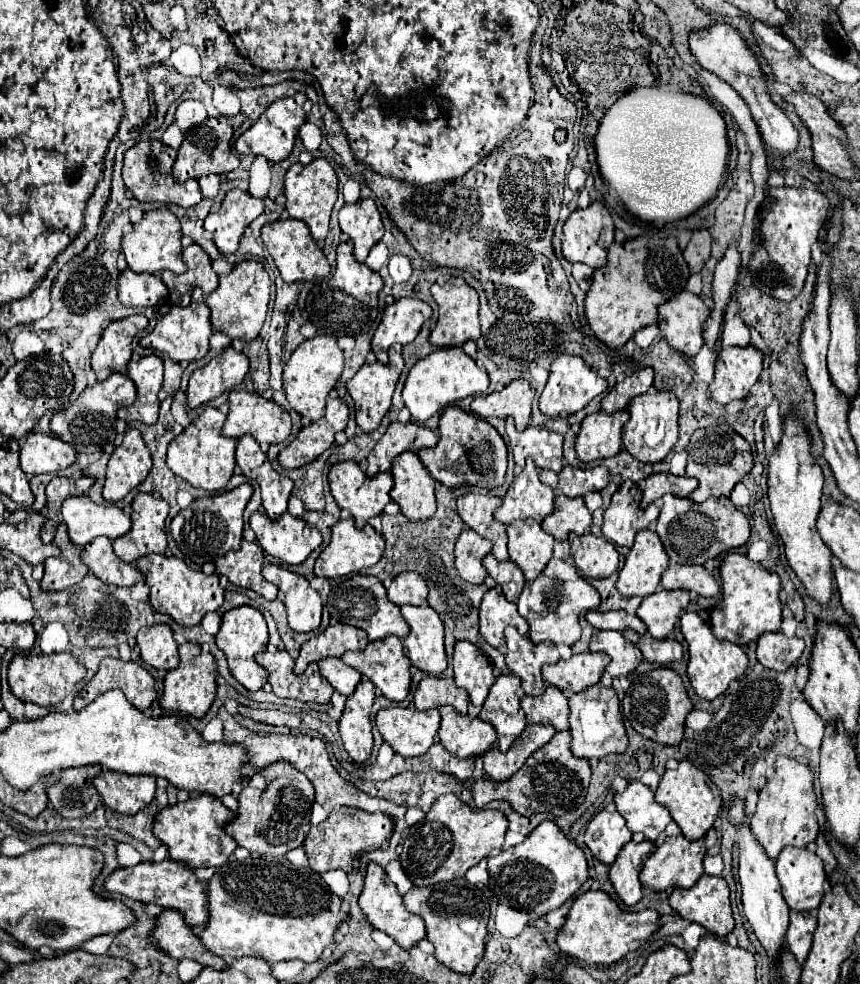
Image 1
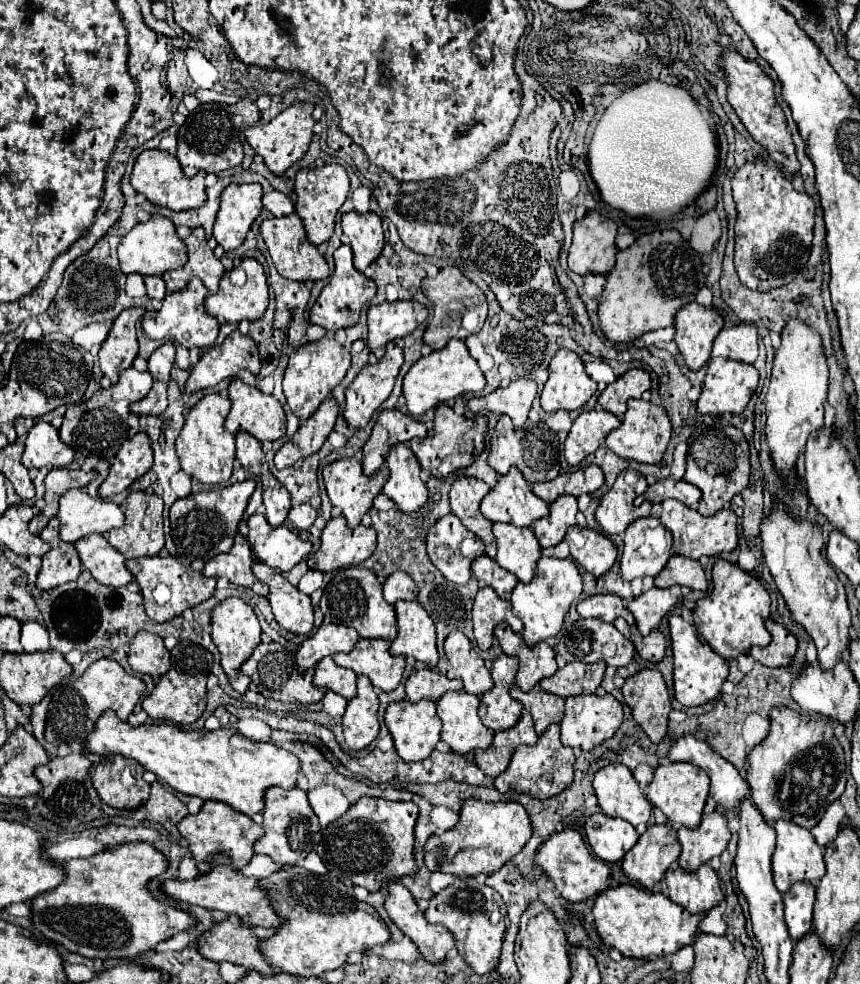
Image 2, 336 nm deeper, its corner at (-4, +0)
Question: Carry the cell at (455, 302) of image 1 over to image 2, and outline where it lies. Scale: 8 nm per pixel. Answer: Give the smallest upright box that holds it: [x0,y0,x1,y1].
[421,267,487,349]

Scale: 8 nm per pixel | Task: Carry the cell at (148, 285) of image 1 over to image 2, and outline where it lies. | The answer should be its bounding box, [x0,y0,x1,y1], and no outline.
[145,277,167,299]

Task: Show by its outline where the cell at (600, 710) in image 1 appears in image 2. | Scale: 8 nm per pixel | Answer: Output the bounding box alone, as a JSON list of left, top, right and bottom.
[561,695,623,751]

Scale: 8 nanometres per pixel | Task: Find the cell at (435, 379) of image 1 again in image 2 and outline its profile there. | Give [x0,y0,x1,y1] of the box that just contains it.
[403,337,485,415]

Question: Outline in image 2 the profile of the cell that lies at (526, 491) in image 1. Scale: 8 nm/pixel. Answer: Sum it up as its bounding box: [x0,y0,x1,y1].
[481,469,549,527]

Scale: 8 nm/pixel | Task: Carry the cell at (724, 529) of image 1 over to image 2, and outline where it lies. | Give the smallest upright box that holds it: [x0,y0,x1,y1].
[661,501,737,559]

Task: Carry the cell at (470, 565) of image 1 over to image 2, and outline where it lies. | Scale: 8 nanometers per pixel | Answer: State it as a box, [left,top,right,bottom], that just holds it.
[425,515,483,585]

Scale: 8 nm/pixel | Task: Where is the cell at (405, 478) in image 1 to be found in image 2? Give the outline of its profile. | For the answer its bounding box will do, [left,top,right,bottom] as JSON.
[383,443,427,513]

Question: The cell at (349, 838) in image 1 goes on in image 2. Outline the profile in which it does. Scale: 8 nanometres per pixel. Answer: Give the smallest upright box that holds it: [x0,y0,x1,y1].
[317,797,419,893]

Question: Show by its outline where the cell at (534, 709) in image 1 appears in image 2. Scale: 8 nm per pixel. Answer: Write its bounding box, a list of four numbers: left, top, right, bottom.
[509,685,565,735]

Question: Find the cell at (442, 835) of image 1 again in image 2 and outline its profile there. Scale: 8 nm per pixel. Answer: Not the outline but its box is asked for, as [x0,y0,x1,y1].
[425,799,531,875]

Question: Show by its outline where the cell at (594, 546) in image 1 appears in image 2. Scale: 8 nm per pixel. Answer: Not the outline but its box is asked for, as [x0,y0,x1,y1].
[565,525,615,575]

